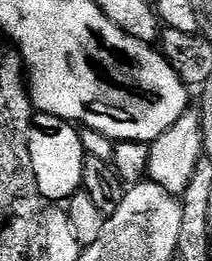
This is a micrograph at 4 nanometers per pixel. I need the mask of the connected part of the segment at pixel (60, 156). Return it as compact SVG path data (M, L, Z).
M35 112L30 126L30 154L36 187L43 202L66 203L82 189L82 172L87 156L82 146L82 134L71 122L56 115Z

